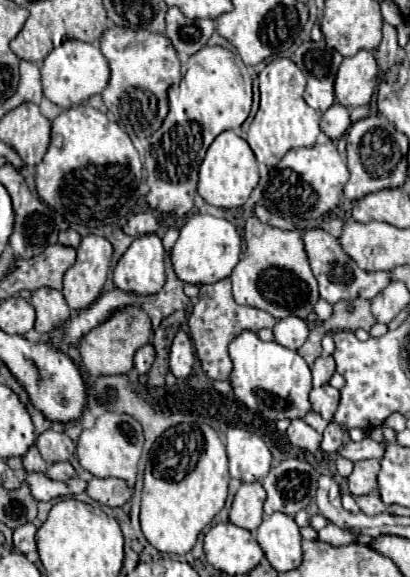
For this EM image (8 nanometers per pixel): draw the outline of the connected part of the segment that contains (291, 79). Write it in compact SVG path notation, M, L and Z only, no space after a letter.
M275 59L271 61L261 73L259 73L260 104L259 111L249 127L247 141L257 157L257 161L265 163L267 167L275 167L279 159L293 147L311 147L317 141L319 119L321 113L311 109L305 99L305 75L297 69L297 65L287 59Z

